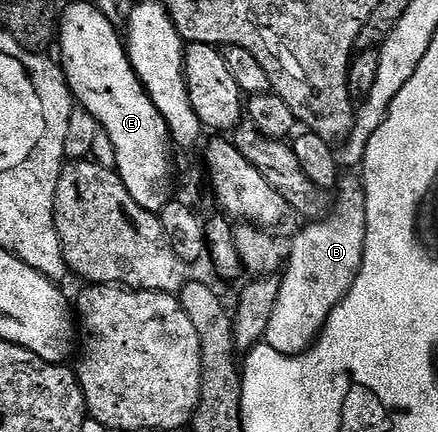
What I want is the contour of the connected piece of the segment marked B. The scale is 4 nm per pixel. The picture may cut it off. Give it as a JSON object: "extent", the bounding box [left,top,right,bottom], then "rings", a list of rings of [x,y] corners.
{"extent":[265,180,367,356],"rings":[[[340,180],[333,197],[333,208],[327,216],[312,220],[299,234],[292,236],[292,257],[288,259],[281,273],[277,307],[273,307],[273,319],[269,319],[269,331],[265,343],[281,355],[297,356],[314,345],[319,332],[325,327],[329,315],[345,299],[347,292],[359,274],[359,268],[365,255],[365,235],[367,234],[367,208],[362,180]]]}

